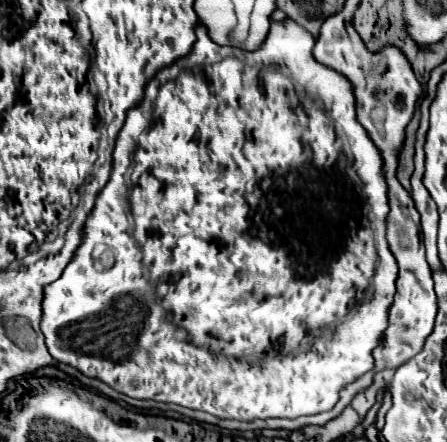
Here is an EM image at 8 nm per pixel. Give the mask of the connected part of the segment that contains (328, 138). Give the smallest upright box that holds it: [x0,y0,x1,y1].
[42,18,398,422]

